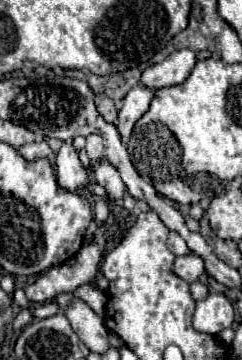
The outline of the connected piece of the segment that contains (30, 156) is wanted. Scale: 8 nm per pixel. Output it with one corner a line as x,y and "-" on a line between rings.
41,140
41,142
23,144
23,146
19,148
19,152
21,152
27,160
37,160
37,158
45,158
45,156
49,156
49,154
51,154
51,148
49,148
49,144
47,144
45,140

